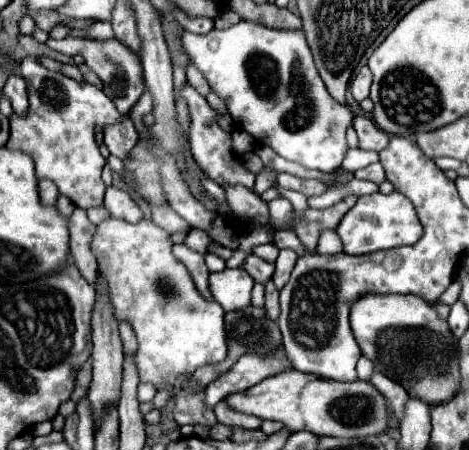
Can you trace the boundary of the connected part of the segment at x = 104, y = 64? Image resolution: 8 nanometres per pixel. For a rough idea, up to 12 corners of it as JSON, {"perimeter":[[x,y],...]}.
{"perimeter":[[68,35],[51,49],[80,54],[127,114],[145,92],[141,62],[119,40]]}

